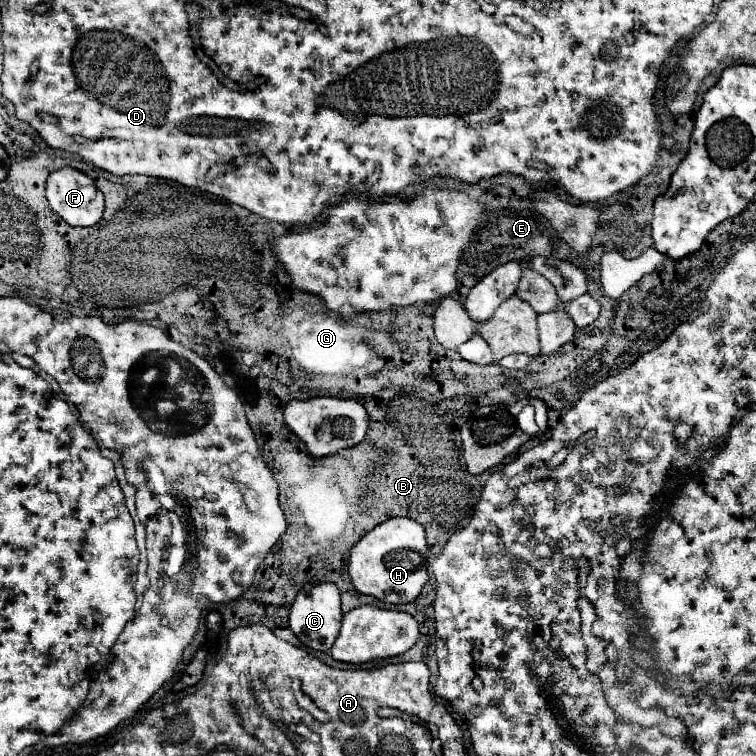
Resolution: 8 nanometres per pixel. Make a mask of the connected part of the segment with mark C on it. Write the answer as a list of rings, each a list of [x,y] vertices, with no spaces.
[[[308,583],[298,591],[290,609],[290,629],[306,647],[316,651],[330,651],[340,633],[340,625],[340,591],[334,583]]]

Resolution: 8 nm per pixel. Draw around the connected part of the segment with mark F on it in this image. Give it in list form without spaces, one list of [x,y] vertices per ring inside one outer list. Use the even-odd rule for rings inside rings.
[[[72,167],[50,173],[46,199],[56,215],[68,225],[90,227],[102,219],[104,195],[96,189],[94,179]]]

